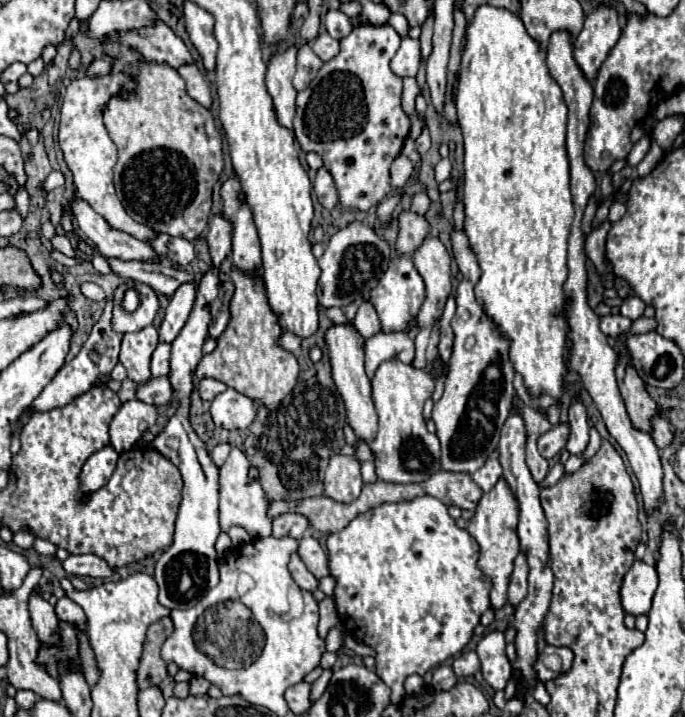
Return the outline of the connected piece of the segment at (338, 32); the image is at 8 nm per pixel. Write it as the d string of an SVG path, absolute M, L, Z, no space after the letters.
M339 9L327 11L327 15L325 15L325 27L327 27L327 33L329 33L331 37L335 37L335 39L345 37L345 35L351 33L351 29L353 29L349 17L347 17L345 13L341 13Z

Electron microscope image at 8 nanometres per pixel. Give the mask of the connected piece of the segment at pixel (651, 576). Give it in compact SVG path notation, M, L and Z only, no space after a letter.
M635 561L623 577L623 609L629 615L647 615L657 591L657 571L653 565Z

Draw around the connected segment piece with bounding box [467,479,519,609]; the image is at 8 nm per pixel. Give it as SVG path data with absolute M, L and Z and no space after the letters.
M503 479L497 481L497 485L491 489L491 493L485 493L475 509L473 519L469 521L469 535L479 545L479 569L491 577L493 589L491 589L491 607L501 609L507 603L507 585L509 575L513 571L513 561L519 555L519 537L515 533L515 525L519 521L519 505L515 505L515 497L511 497L511 489L507 489L507 483Z

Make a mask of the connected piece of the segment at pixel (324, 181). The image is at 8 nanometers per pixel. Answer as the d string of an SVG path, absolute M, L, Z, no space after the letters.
M321 167L321 169L317 171L317 177L315 177L315 181L313 181L313 189L315 189L315 193L317 193L319 203L321 203L325 209L333 209L333 207L337 205L339 195L337 195L333 177L331 177L331 173L329 173L325 167Z

